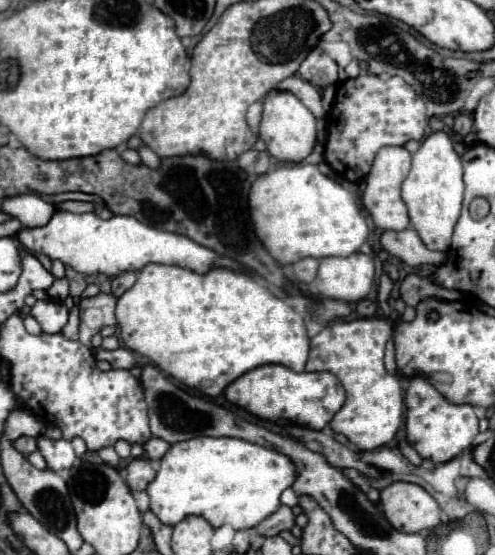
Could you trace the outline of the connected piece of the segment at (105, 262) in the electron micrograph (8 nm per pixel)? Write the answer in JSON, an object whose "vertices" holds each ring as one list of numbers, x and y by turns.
{"vertices":[[58,209,46,225,34,229,20,229,18,241,24,249,32,253,44,253,50,259,60,259,64,265,86,275,102,273,114,277,124,271,140,271,148,263,180,265,196,273,206,273,208,269,212,269,212,265,238,269,238,265,232,265,232,259,216,257,212,249,204,249,202,245,188,241,188,237,180,237,178,233,164,233,162,229,152,229,150,225,144,225,138,219,126,215,100,219,96,215,76,215]]}

